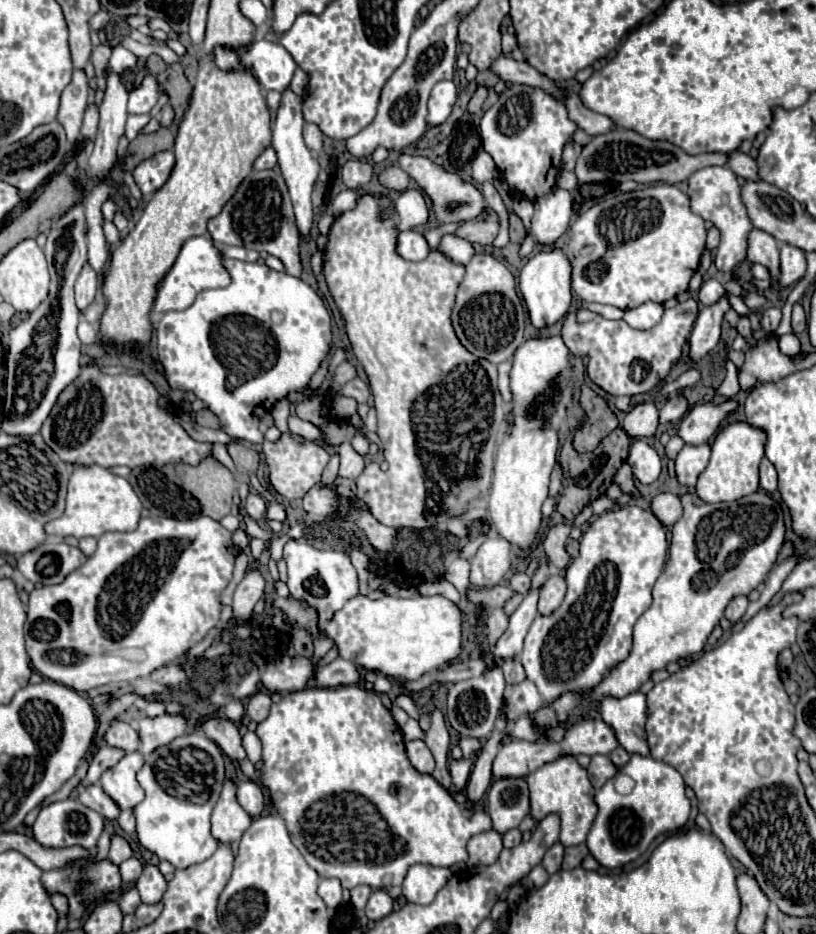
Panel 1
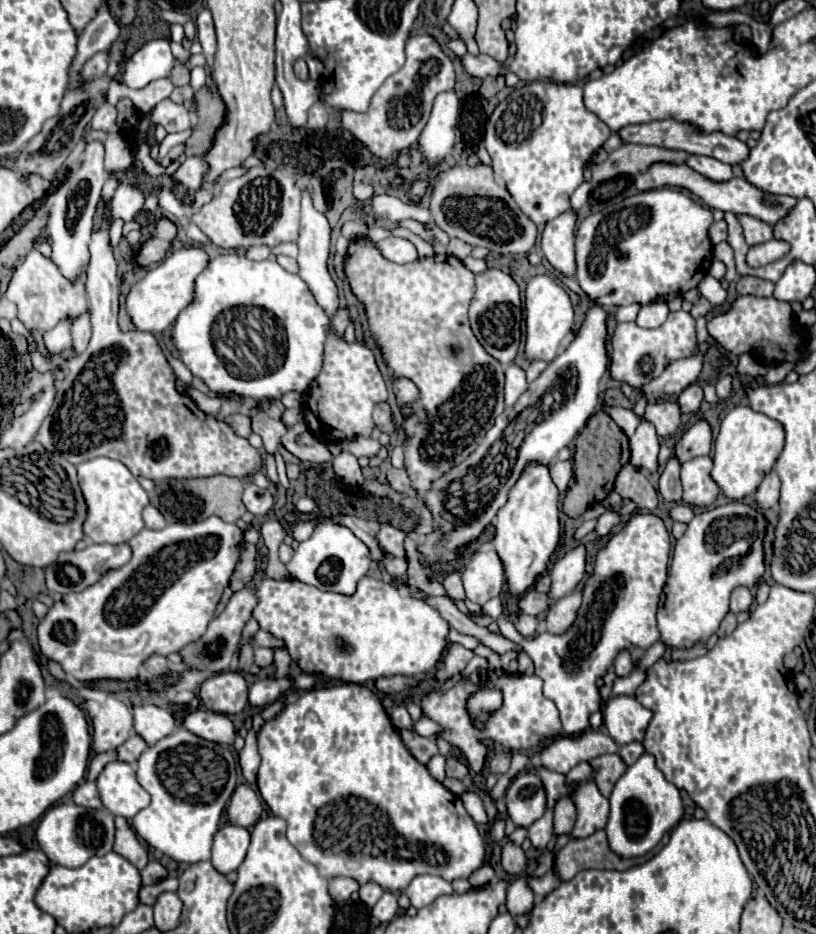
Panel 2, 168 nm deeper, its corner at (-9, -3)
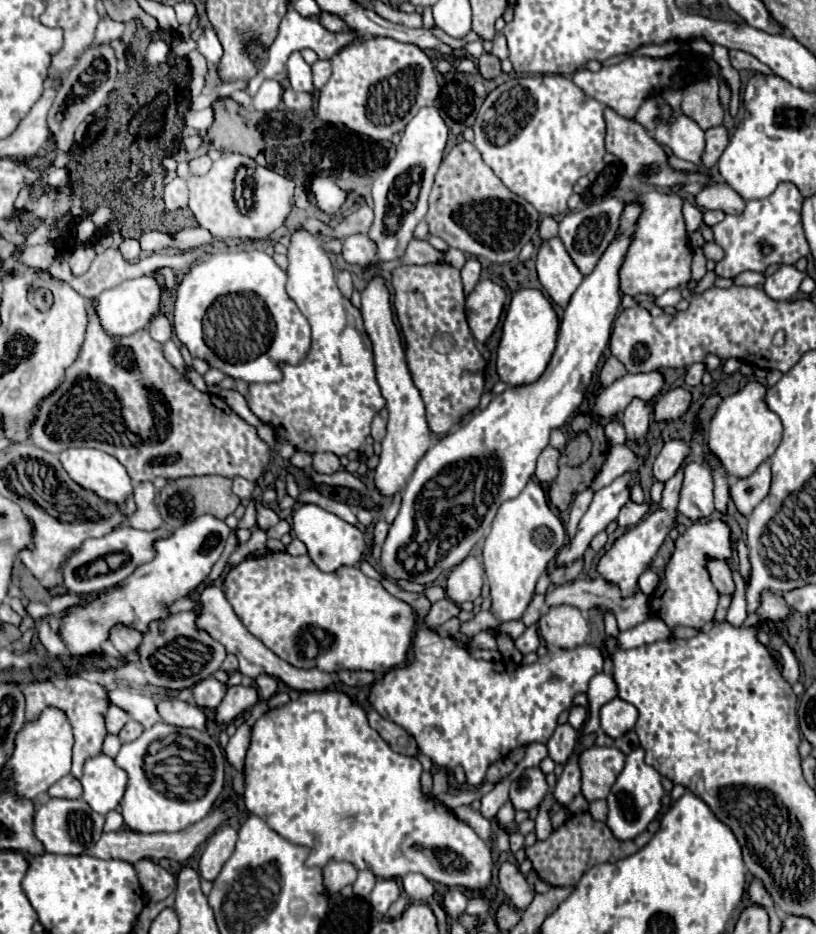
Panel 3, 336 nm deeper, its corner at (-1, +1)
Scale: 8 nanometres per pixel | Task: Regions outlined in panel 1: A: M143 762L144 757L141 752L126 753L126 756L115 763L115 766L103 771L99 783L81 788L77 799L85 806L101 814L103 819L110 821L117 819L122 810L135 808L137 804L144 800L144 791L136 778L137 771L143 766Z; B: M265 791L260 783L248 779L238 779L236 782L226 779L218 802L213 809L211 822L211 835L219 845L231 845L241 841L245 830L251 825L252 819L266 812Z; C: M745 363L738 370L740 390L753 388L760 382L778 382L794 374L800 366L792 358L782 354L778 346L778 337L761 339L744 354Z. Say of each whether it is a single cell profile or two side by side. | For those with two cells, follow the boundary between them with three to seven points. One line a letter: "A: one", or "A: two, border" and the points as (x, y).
A: two, border (99, 782), (102, 791), (121, 810)
B: two, border (235, 782), (235, 800), (252, 818)
C: one

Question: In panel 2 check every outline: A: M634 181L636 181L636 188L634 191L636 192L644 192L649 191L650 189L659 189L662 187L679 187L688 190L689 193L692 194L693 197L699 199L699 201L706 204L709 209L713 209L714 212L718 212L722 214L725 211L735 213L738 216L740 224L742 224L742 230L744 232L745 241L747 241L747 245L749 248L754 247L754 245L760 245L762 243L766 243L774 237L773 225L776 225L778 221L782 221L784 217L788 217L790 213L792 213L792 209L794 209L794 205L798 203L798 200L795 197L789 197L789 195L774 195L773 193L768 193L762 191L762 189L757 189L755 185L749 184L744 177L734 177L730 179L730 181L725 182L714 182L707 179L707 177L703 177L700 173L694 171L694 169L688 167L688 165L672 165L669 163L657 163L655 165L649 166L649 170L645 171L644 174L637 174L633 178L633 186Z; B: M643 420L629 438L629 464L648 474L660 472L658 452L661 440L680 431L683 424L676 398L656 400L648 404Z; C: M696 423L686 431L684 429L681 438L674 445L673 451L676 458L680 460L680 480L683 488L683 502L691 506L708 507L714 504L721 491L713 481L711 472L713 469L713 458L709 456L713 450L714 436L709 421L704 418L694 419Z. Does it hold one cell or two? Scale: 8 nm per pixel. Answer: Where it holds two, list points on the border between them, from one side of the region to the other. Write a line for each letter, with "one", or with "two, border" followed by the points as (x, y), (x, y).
A: two, border (737, 215), (746, 213), (767, 222), (771, 226)
B: two, border (642, 420), (647, 420), (653, 426), (660, 440)
C: two, border (708, 456), (694, 456), (681, 464)

